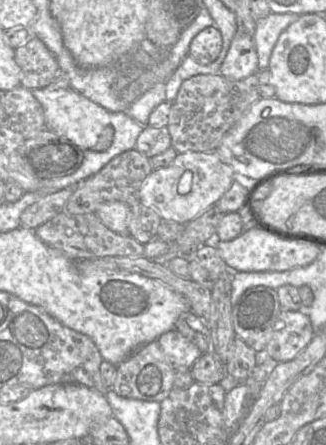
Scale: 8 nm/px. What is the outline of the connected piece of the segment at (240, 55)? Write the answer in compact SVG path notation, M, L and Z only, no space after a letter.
M237 32L220 67L220 74L232 81L243 80L258 71L254 37Z

